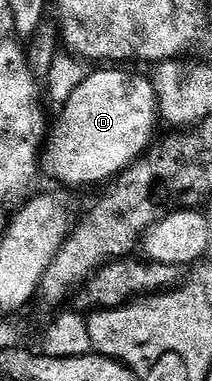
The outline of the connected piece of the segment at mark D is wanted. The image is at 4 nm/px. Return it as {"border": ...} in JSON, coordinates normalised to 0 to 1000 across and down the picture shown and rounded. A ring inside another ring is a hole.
{"border":[[[439,181],[410,205],[387,210],[387,220],[349,234],[349,247],[278,291],[288,294],[283,312],[269,320],[259,312],[222,354],[217,391],[198,404],[203,454],[226,454],[236,465],[269,467],[321,488],[434,488],[448,478],[491,483],[580,457],[722,381],[741,360],[745,270],[712,202],[679,197],[675,205],[660,194],[599,194],[585,184],[599,181]]]}

